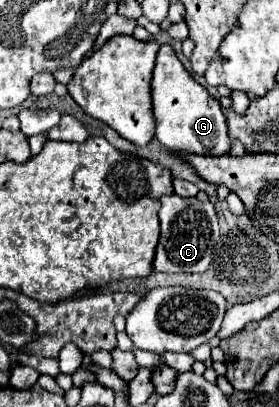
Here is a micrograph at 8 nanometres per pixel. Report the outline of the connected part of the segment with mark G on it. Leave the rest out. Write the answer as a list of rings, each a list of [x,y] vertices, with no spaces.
[[[162,45],[158,51],[152,79],[152,101],[156,139],[166,149],[198,155],[226,155],[230,151],[232,139],[228,135],[228,123],[220,101],[214,101],[212,95],[190,77],[170,45]]]

